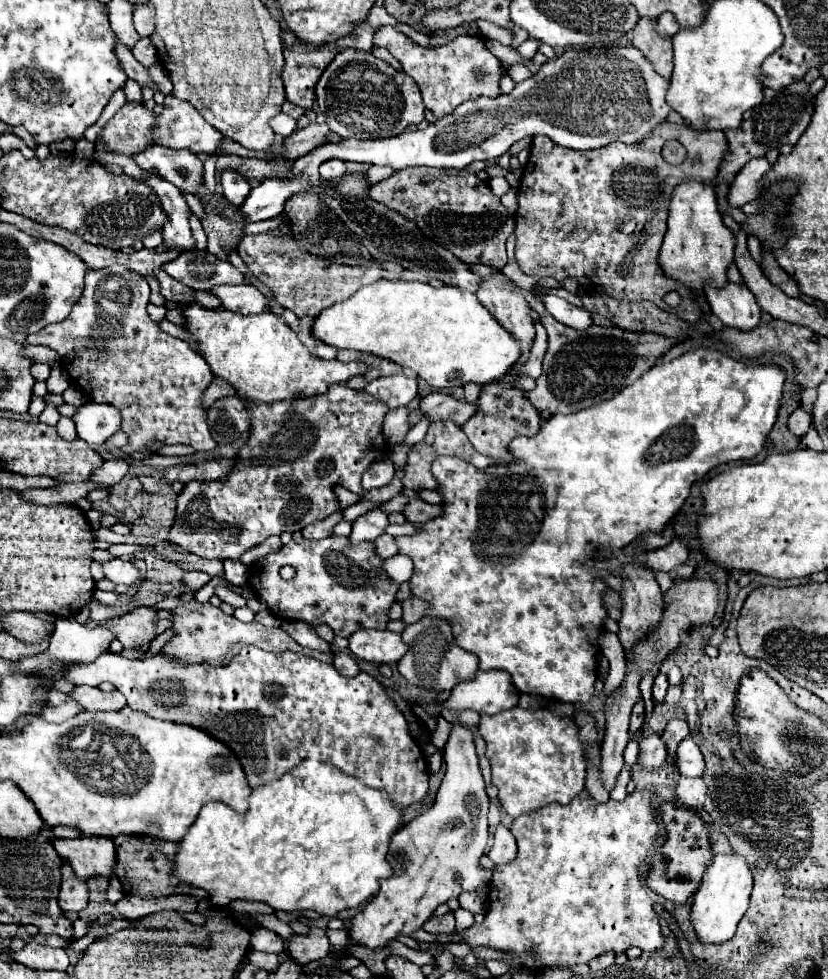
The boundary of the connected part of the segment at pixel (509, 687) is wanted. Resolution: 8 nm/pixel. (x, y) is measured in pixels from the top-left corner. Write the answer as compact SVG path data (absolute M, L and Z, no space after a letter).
M479 671L473 681L455 685L451 697L443 703L445 709L473 709L477 713L495 715L513 709L519 693L505 671Z

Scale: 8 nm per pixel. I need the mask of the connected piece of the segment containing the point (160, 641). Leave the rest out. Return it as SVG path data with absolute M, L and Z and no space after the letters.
M167 629L162 634L160 634L156 639L152 641L146 657L151 657L158 654L161 651L163 645L165 645L165 643L167 643L167 641L169 641L169 639L171 639L174 634L175 633L173 633L172 629Z

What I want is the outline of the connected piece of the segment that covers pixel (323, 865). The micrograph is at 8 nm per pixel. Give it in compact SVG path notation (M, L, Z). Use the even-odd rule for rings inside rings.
M301 761L285 777L257 787L249 799L251 805L245 815L219 801L207 803L179 841L171 875L205 889L212 905L225 907L237 899L261 901L275 911L311 909L319 915L335 917L339 911L371 899L379 891L379 879L391 877L385 857L393 833L401 829L403 809L395 807L381 789L371 789L329 763Z

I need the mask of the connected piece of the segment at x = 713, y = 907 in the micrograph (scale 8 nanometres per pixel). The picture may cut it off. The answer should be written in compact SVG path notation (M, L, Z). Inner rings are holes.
M715 855L711 867L705 871L699 891L691 905L691 925L701 943L723 943L735 935L737 923L749 907L753 875L741 855Z

